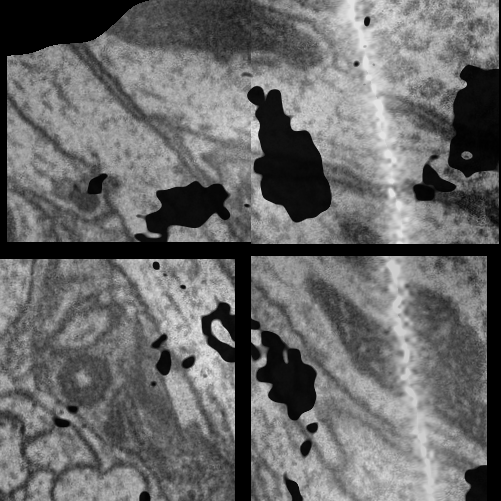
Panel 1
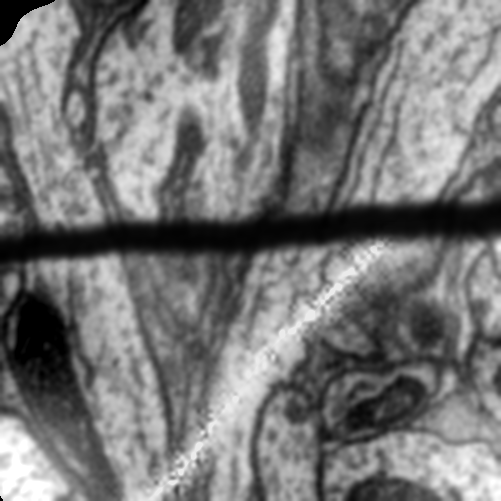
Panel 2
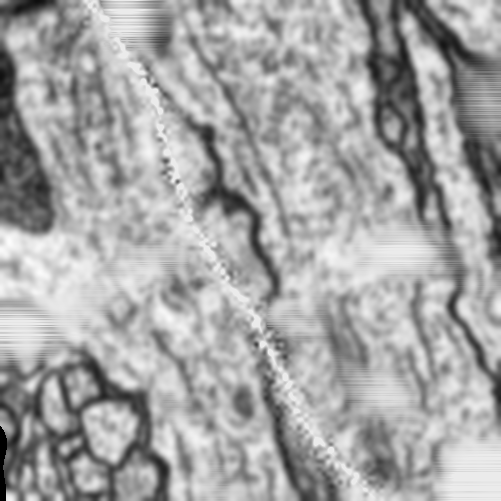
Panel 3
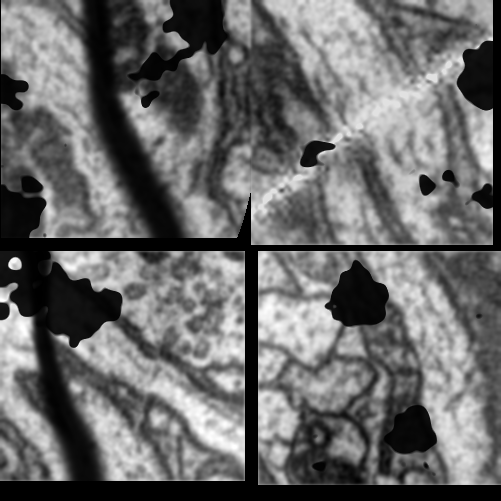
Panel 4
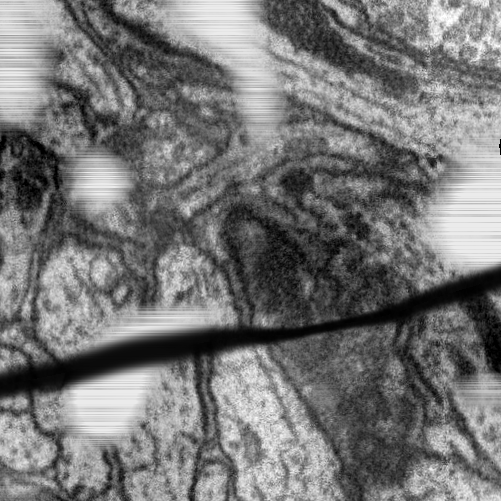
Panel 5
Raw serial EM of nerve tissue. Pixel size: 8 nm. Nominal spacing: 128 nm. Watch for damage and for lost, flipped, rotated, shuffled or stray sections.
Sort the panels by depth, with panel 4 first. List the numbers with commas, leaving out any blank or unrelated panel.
4, 1, 2, 5, 3

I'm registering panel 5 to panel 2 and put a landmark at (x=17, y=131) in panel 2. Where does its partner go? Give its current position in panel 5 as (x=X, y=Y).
(x=491, y=117)

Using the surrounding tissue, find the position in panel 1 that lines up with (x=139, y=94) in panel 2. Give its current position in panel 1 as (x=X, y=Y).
(x=479, y=283)

